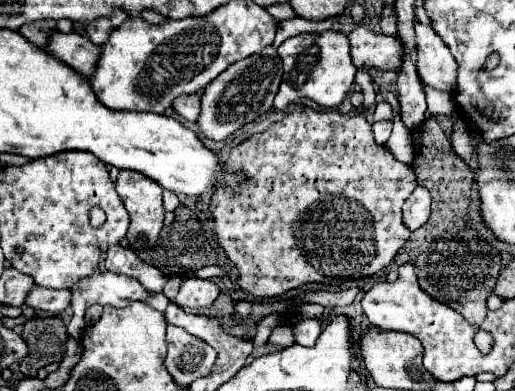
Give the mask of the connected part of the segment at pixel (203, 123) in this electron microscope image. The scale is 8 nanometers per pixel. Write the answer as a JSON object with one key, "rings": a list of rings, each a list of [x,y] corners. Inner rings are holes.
{"rings":[[[264,48],[258,54],[252,54],[224,70],[218,78],[214,78],[202,94],[202,110],[196,120],[200,132],[210,140],[224,140],[234,130],[244,124],[256,120],[258,116],[272,110],[274,96],[282,82],[282,60],[276,48]]]}

